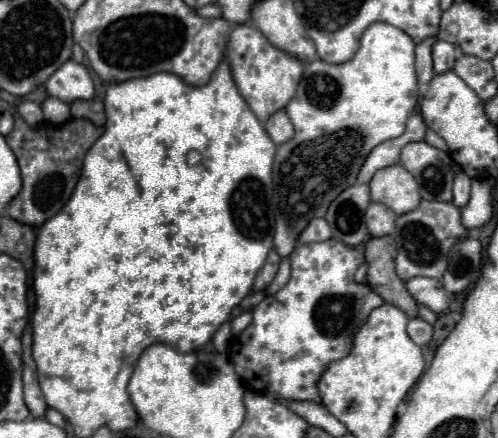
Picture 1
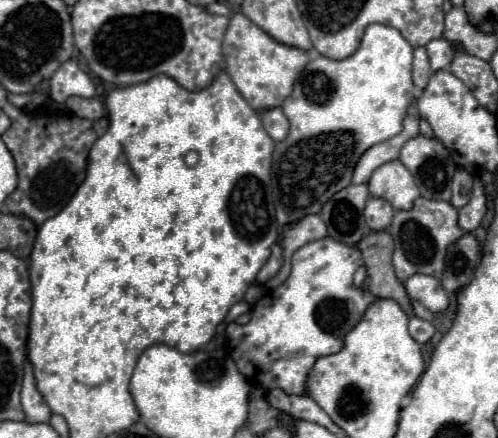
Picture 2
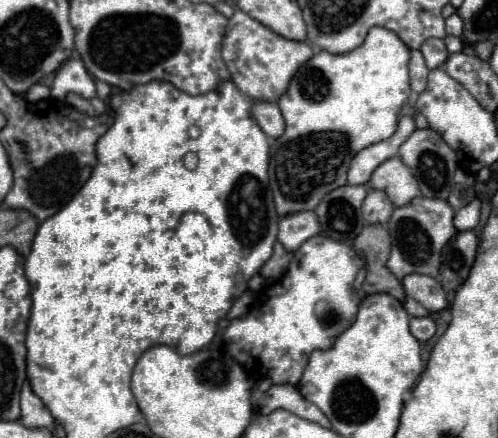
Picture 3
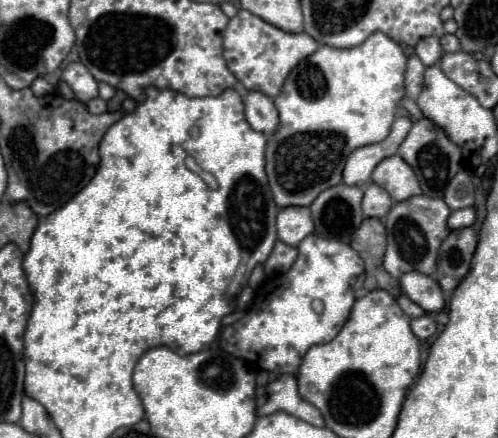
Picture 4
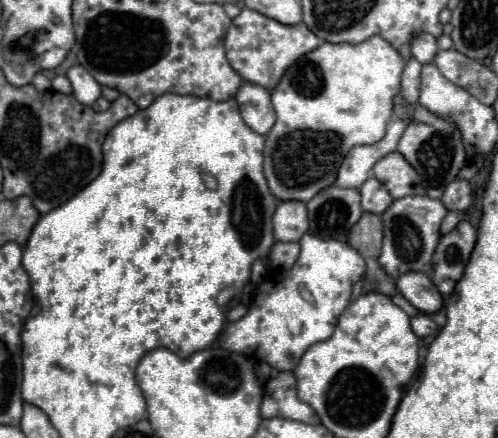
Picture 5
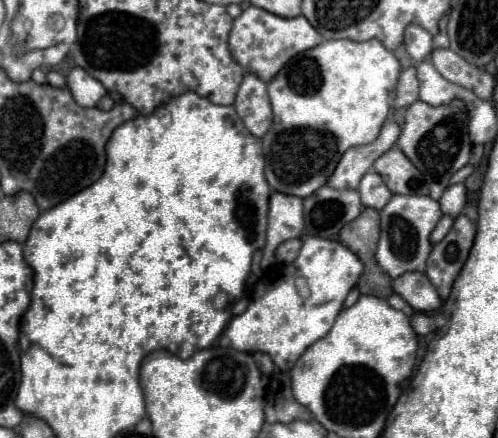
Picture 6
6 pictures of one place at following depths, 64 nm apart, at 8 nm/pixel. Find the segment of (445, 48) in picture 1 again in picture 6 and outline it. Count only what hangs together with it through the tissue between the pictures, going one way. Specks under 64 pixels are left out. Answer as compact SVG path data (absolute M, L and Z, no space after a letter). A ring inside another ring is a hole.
M414 24L408 26L404 44L406 44L408 54L414 58L414 62L422 62L422 60L426 60L426 58L432 54L432 50L434 50L432 34L426 32L426 30L420 28L420 26L414 26Z

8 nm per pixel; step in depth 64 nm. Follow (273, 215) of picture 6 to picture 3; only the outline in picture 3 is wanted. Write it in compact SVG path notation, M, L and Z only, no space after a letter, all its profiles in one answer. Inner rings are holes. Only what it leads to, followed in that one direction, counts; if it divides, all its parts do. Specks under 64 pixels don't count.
M298 212L278 222L278 242L286 248L286 252L294 252L304 244L304 240L320 234L320 222L316 220L316 212Z

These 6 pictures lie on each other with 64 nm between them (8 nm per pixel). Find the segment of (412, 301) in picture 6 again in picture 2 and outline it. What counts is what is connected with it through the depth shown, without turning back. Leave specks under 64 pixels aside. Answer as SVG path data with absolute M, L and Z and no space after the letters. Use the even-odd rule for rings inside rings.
M410 276L406 280L406 292L412 300L422 302L432 312L442 312L448 308L448 294L440 280L434 276Z

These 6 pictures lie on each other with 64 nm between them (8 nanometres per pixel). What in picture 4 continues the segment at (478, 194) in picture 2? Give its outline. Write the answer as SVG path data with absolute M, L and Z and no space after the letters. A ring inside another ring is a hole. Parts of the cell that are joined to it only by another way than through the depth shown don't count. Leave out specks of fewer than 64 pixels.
M470 206L470 208L462 208L462 210L454 210L450 220L448 220L448 226L452 230L458 230L458 228L468 228L476 222L476 210Z

